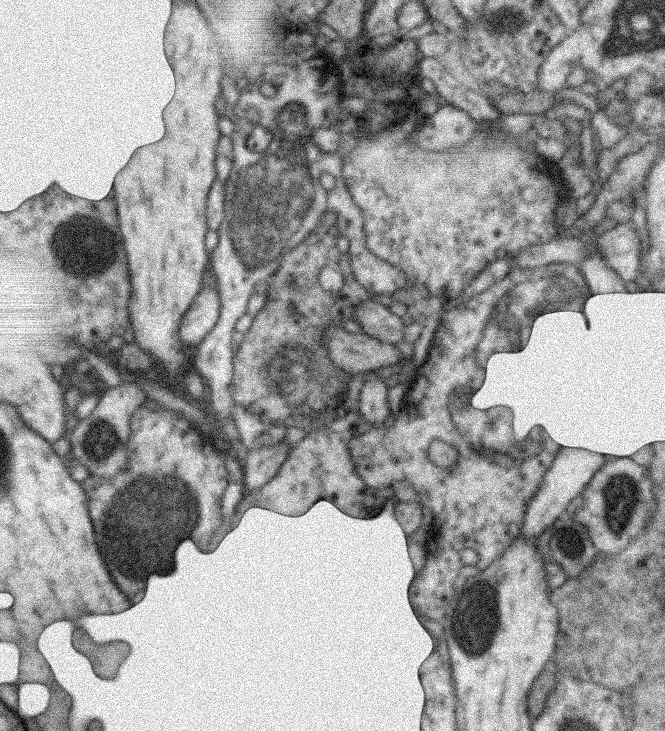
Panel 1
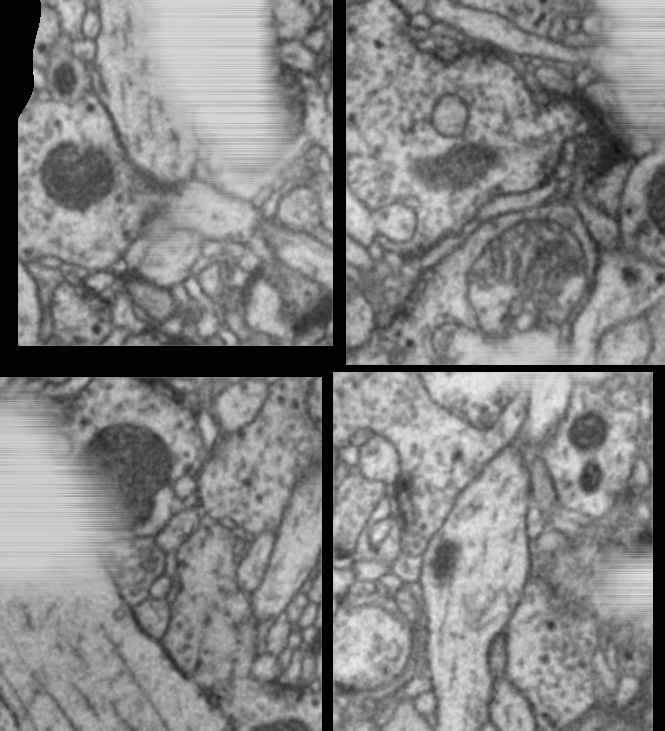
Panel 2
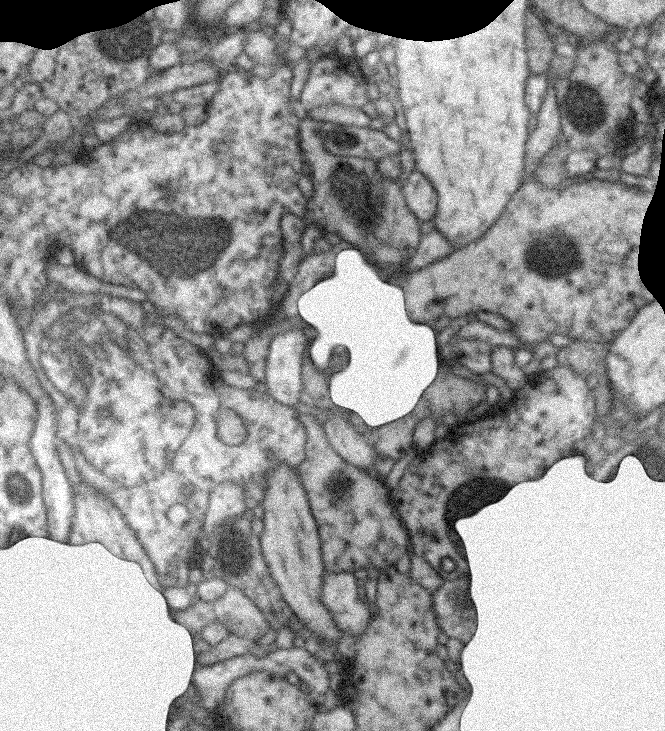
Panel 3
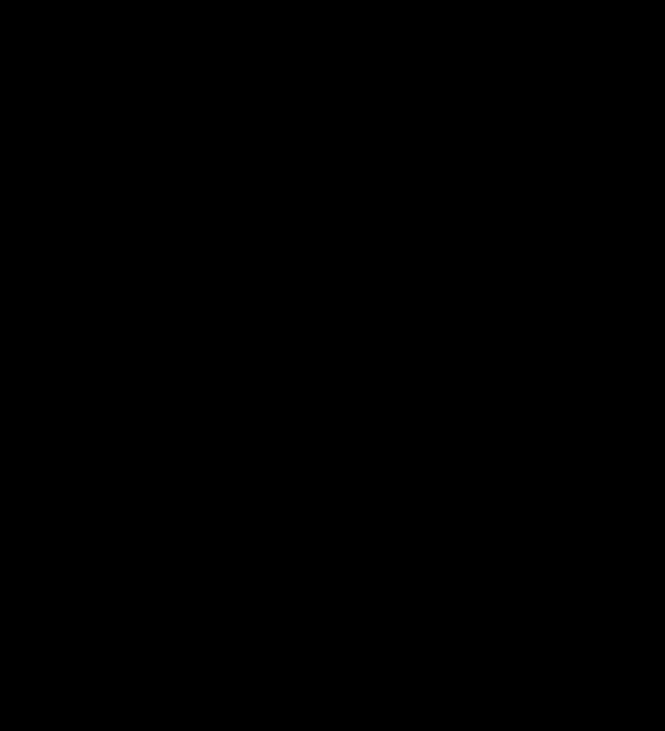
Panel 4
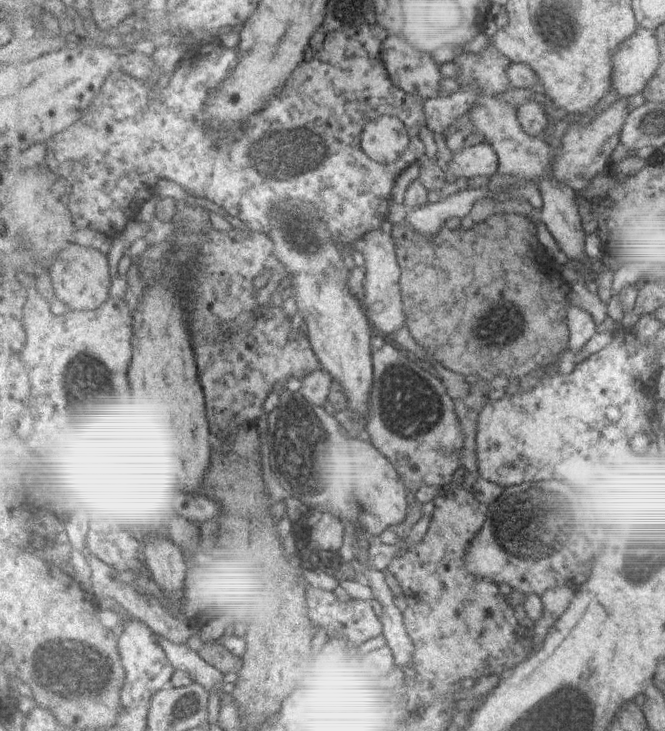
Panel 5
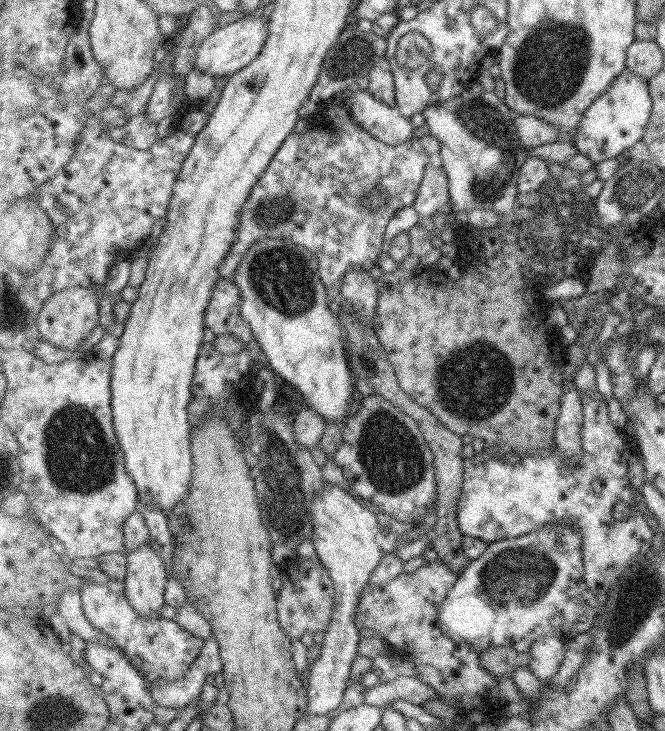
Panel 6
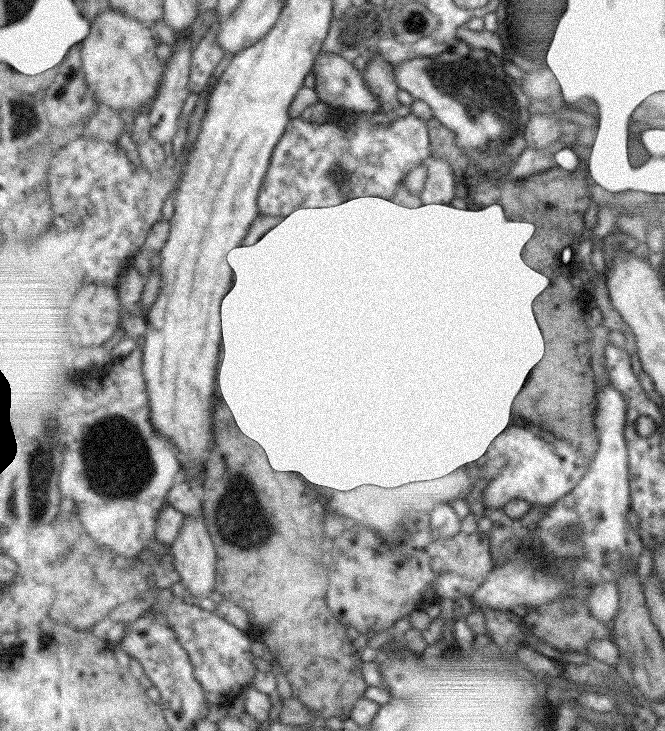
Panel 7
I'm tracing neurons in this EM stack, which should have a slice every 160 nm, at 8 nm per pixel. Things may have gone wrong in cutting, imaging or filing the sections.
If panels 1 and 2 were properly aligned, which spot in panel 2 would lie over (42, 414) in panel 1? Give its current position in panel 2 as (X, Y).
(39, 340)

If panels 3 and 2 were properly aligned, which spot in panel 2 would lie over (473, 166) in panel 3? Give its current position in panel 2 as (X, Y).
(151, 85)

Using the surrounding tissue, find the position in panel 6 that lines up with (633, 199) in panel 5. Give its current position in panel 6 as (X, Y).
(619, 257)

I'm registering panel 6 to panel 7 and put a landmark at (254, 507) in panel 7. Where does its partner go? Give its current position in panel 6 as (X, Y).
(214, 515)

